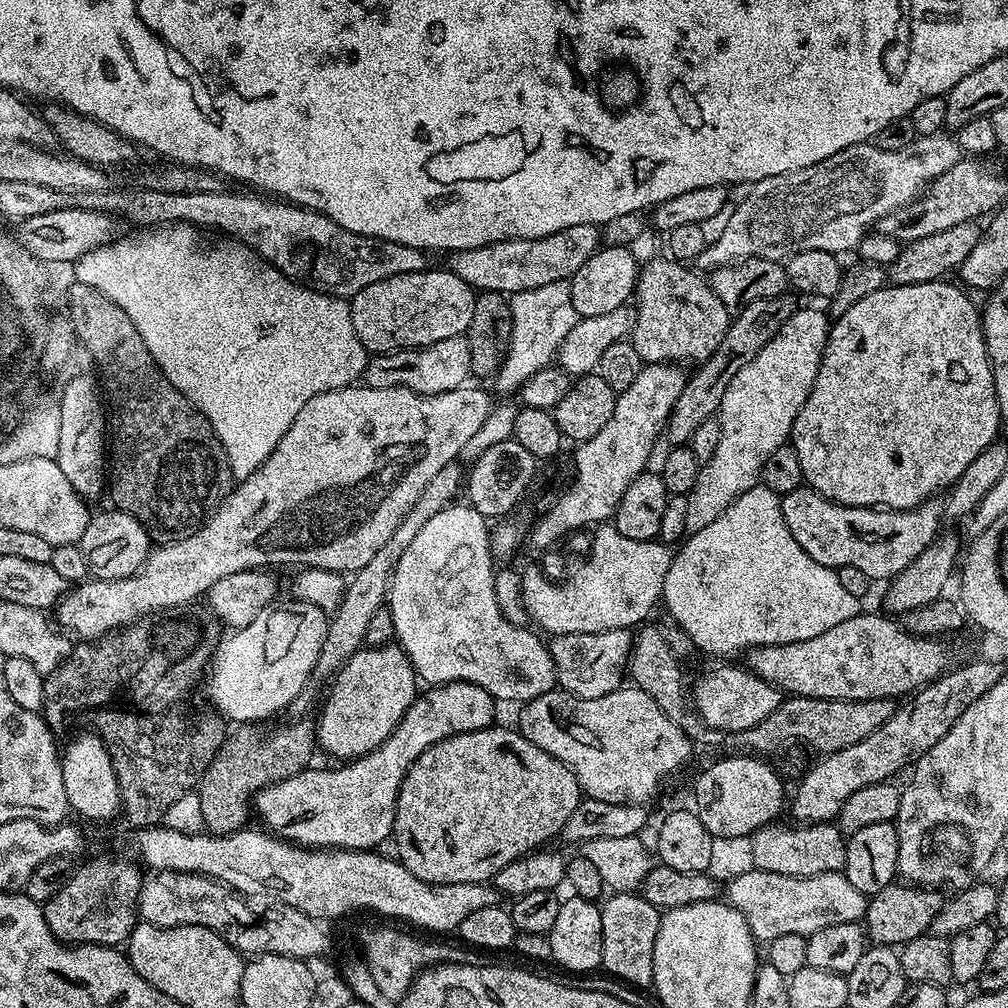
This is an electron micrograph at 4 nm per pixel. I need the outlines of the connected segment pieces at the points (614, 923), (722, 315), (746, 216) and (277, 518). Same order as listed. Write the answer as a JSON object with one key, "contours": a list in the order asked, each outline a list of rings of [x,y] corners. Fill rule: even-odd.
{"contours":[[[[635,891],[617,892],[600,904],[600,913],[603,971],[628,985],[641,990],[647,989],[654,978],[654,940],[658,938],[661,909],[646,902],[643,894]]],[[[663,258],[652,260],[641,267],[640,277],[636,279],[634,293],[634,311],[636,323],[632,326],[630,341],[644,364],[679,364],[681,366],[699,366],[718,350],[722,338],[726,338],[726,330],[730,323],[730,309],[722,306],[718,294],[714,294],[711,283],[704,280],[699,271],[685,266],[679,260]]],[[[948,134],[935,136],[917,136],[910,146],[902,150],[882,150],[875,143],[855,144],[814,166],[794,170],[790,174],[778,174],[774,178],[760,180],[751,185],[748,197],[732,208],[726,230],[719,236],[718,242],[708,245],[694,261],[700,270],[721,268],[723,264],[734,264],[738,260],[766,258],[784,262],[796,252],[822,250],[843,254],[859,249],[862,238],[875,229],[876,223],[886,214],[899,208],[905,208],[916,199],[946,170],[954,167],[962,158],[960,147]]],[[[349,386],[323,392],[321,396],[310,398],[310,402],[306,402],[306,406],[302,406],[298,410],[298,416],[294,418],[290,430],[286,430],[286,434],[282,434],[282,438],[278,442],[278,446],[274,446],[270,458],[266,458],[266,462],[254,474],[239,481],[233,487],[232,491],[228,493],[228,497],[205,520],[204,525],[197,532],[190,534],[185,540],[153,547],[149,551],[144,565],[130,578],[118,578],[117,580],[88,578],[77,583],[75,587],[60,597],[59,603],[54,608],[54,614],[57,616],[55,619],[58,621],[59,627],[65,633],[79,638],[81,641],[98,640],[110,632],[128,627],[136,620],[144,620],[151,612],[162,612],[165,608],[183,609],[185,606],[191,605],[191,600],[196,600],[199,596],[201,599],[208,593],[210,586],[214,586],[214,582],[226,578],[229,574],[238,574],[242,570],[251,568],[268,570],[273,567],[271,564],[304,564],[300,566],[308,570],[341,574],[351,574],[362,570],[362,566],[366,566],[366,562],[370,562],[370,558],[374,558],[374,554],[378,554],[378,550],[382,550],[382,546],[386,546],[390,534],[394,534],[394,530],[398,530],[398,526],[402,522],[402,518],[406,518],[410,506],[414,506],[414,502],[418,502],[418,494],[422,494],[422,490],[426,490],[426,482],[430,482],[430,478],[434,478],[434,474],[438,474],[438,470],[442,470],[442,466],[453,463],[459,457],[462,446],[466,446],[466,442],[470,442],[470,437],[482,426],[482,422],[486,422],[490,410],[494,406],[493,393],[489,392],[465,386],[450,390],[448,393],[424,396],[420,392],[412,392],[408,388]],[[332,412],[336,412],[337,418],[340,419],[336,433],[332,433]]]]}

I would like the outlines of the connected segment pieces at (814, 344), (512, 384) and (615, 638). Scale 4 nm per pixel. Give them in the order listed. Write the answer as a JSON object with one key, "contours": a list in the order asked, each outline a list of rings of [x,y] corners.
{"contours":[[[[816,308],[795,309],[778,334],[758,352],[754,361],[748,362],[738,370],[733,381],[726,388],[718,413],[722,430],[718,447],[714,450],[713,457],[701,465],[698,478],[687,495],[685,521],[687,535],[697,533],[710,522],[714,522],[727,506],[732,505],[746,490],[759,483],[761,468],[766,459],[791,437],[794,418],[809,397],[820,369],[821,358],[824,356],[830,327],[829,317],[826,314],[825,316]]],[[[547,283],[546,286],[535,287],[513,293],[509,299],[511,310],[512,337],[508,340],[508,353],[502,359],[494,373],[495,391],[519,393],[524,384],[534,373],[549,367],[557,359],[560,344],[574,330],[580,317],[574,309],[570,298],[569,283]]],[[[627,628],[622,630],[606,630],[605,632],[595,632],[594,634],[562,634],[561,636],[552,636],[547,641],[548,652],[554,662],[556,671],[556,682],[561,689],[567,690],[574,696],[581,696],[587,700],[602,698],[610,694],[616,688],[621,687],[625,679],[626,669],[628,667],[628,657],[632,655],[632,646],[634,636]]]]}

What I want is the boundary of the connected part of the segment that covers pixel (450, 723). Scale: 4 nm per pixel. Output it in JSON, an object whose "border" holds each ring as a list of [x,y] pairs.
{"border":[[[450,682],[437,684],[424,691],[413,700],[396,729],[390,734],[390,738],[386,738],[386,742],[377,746],[373,752],[367,752],[365,756],[336,766],[340,768],[309,766],[303,772],[285,776],[284,779],[268,785],[267,788],[260,789],[254,797],[254,812],[257,817],[260,815],[264,819],[263,827],[271,835],[279,836],[290,844],[299,844],[305,848],[379,849],[381,847],[379,844],[387,836],[389,839],[393,835],[396,827],[398,794],[404,776],[410,770],[412,763],[426,750],[430,750],[430,746],[456,736],[459,732],[491,728],[495,721],[492,719],[496,716],[497,701],[493,700],[486,690],[482,690],[482,686],[474,686],[470,682]]]}

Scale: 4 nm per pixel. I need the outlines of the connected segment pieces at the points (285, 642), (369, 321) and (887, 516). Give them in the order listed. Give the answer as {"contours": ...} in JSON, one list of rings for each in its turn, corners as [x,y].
{"contours":[[[[288,598],[285,604],[281,602],[273,603],[271,606],[264,609],[262,614],[258,614],[258,618],[254,618],[254,622],[250,622],[250,626],[245,628],[235,629],[231,633],[232,636],[223,641],[217,647],[216,655],[210,661],[210,671],[207,673],[206,682],[208,678],[208,700],[216,708],[237,708],[240,711],[239,723],[244,726],[251,725],[253,722],[264,722],[267,716],[272,716],[275,712],[280,712],[291,705],[293,698],[297,696],[302,690],[302,686],[306,686],[306,682],[310,678],[310,674],[314,670],[314,662],[318,662],[318,650],[322,650],[322,642],[326,638],[326,630],[328,629],[329,617],[318,606],[314,606],[305,600],[297,600],[295,598]]],[[[447,270],[394,274],[358,290],[358,294],[351,297],[354,330],[369,354],[399,352],[401,348],[425,348],[434,342],[442,342],[442,338],[465,335],[473,317],[476,297],[477,293],[470,285]]],[[[801,486],[783,496],[780,509],[782,518],[786,518],[786,526],[790,526],[790,534],[794,534],[794,542],[798,542],[814,562],[822,562],[822,566],[834,569],[854,566],[872,582],[891,581],[942,532],[942,504],[936,498],[926,500],[916,508],[903,510],[851,508],[825,500],[813,488]]]]}

